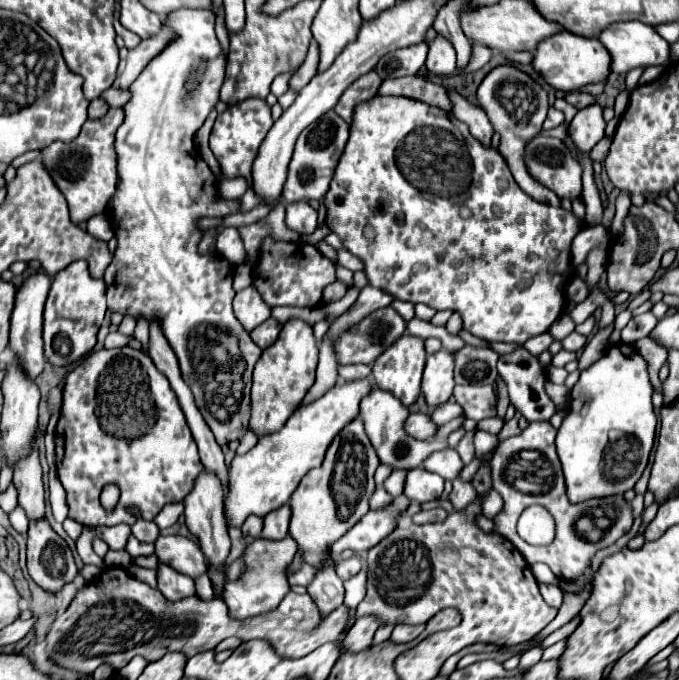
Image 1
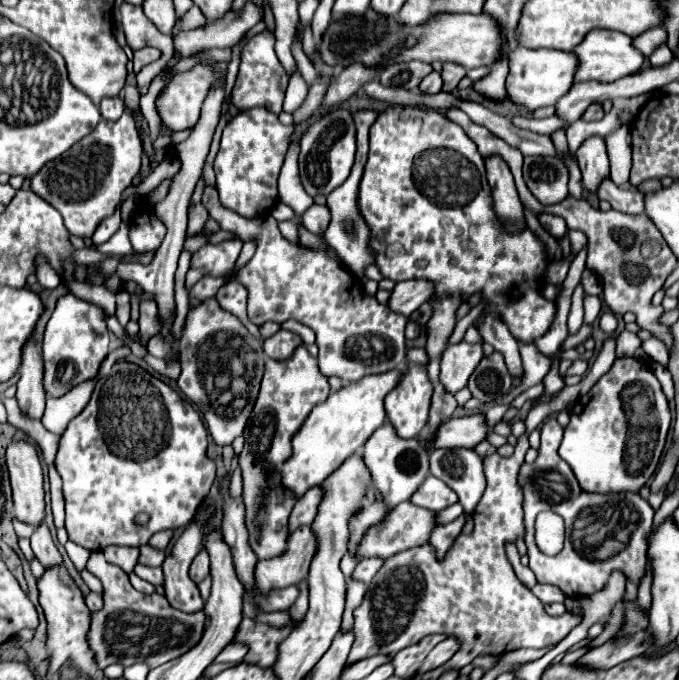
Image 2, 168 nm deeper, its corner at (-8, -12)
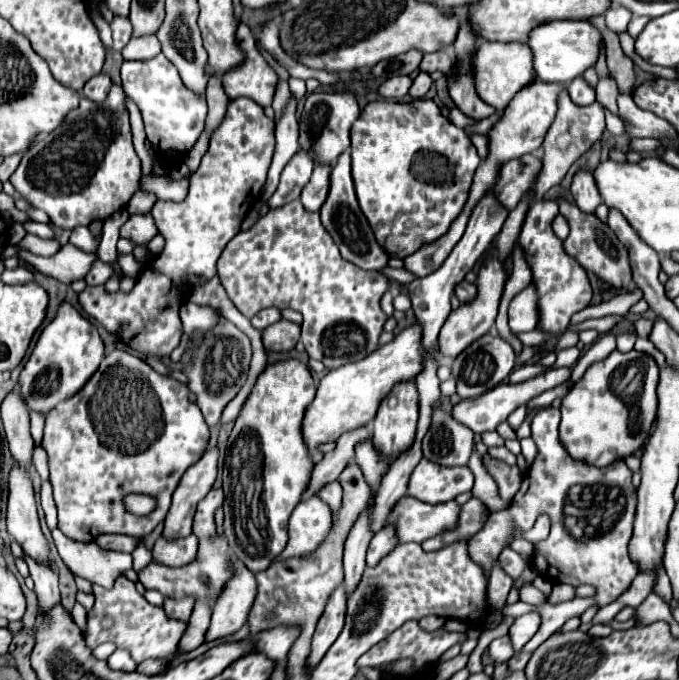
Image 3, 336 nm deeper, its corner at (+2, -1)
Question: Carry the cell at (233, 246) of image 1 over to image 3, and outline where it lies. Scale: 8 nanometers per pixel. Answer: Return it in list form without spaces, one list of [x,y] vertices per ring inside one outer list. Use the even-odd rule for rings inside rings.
[[[246,97],[230,101],[226,117],[212,131],[210,149],[190,179],[188,197],[182,203],[156,201],[150,211],[160,235],[166,239],[164,251],[148,263],[148,271],[138,277],[130,293],[102,291],[98,297],[98,287],[86,287],[80,293],[82,309],[100,321],[108,333],[144,353],[146,363],[162,375],[168,375],[170,369],[158,357],[170,355],[180,343],[182,323],[178,321],[178,309],[190,291],[184,277],[188,273],[206,279],[216,275],[216,261],[222,249],[238,233],[244,215],[262,195],[262,185],[274,157],[274,129],[276,123],[254,101]]]

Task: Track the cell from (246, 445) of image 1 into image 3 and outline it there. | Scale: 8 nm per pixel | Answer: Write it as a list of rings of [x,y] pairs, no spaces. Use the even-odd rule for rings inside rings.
[[[214,489],[206,495],[204,501],[200,501],[198,509],[196,509],[196,519],[194,519],[194,535],[200,537],[200,549],[198,549],[198,557],[196,561],[192,561],[190,565],[172,569],[166,567],[158,561],[150,561],[146,565],[146,569],[138,571],[138,579],[142,581],[142,585],[146,589],[158,589],[164,597],[184,597],[184,595],[210,595],[212,599],[218,597],[218,593],[222,591],[222,585],[230,579],[230,561],[232,561],[232,553],[228,549],[228,543],[220,537],[216,537],[216,525],[214,525],[214,513],[218,507],[222,507],[224,503],[224,493],[222,489]]]

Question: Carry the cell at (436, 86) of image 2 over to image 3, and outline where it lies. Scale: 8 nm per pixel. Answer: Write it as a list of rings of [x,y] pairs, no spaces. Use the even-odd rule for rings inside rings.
[[[400,75],[400,77],[392,77],[386,83],[382,83],[382,87],[378,89],[378,93],[384,99],[394,99],[394,101],[404,101],[408,99],[410,87],[412,87],[412,79],[408,75]]]

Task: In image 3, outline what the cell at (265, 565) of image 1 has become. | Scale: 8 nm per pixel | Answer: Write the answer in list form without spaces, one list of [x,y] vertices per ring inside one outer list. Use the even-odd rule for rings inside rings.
[[[314,497],[310,501],[298,503],[290,517],[288,545],[274,561],[286,561],[292,557],[312,553],[328,537],[330,525],[332,525],[332,513],[324,501]]]

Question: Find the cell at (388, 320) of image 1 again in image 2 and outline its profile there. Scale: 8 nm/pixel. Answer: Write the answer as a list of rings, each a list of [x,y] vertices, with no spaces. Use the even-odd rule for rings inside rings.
[[[204,186],[202,204],[220,228],[236,232],[244,240],[256,240],[256,254],[234,276],[248,290],[246,310],[252,324],[260,326],[268,320],[282,324],[294,318],[310,326],[316,332],[320,372],[324,376],[338,376],[344,384],[406,364],[406,318],[378,306],[374,296],[364,296],[362,282],[344,264],[330,258],[324,250],[288,242],[272,216],[246,220],[222,208],[212,186]]]

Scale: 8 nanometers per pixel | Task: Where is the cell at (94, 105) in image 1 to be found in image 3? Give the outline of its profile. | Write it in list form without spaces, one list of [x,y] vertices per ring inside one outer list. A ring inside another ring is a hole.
[[[100,73],[98,77],[92,77],[92,79],[84,85],[82,93],[84,93],[84,97],[88,97],[90,101],[102,103],[102,101],[106,101],[110,87],[112,87],[110,77],[108,77],[108,75],[104,75],[104,73]]]

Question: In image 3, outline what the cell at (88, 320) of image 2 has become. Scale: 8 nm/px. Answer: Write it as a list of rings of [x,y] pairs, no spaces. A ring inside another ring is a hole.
[[[62,301],[52,323],[42,329],[34,351],[20,373],[20,389],[26,397],[28,409],[48,413],[60,401],[78,393],[94,375],[102,357],[104,343],[98,335],[98,329],[86,317],[82,317],[70,301]]]

